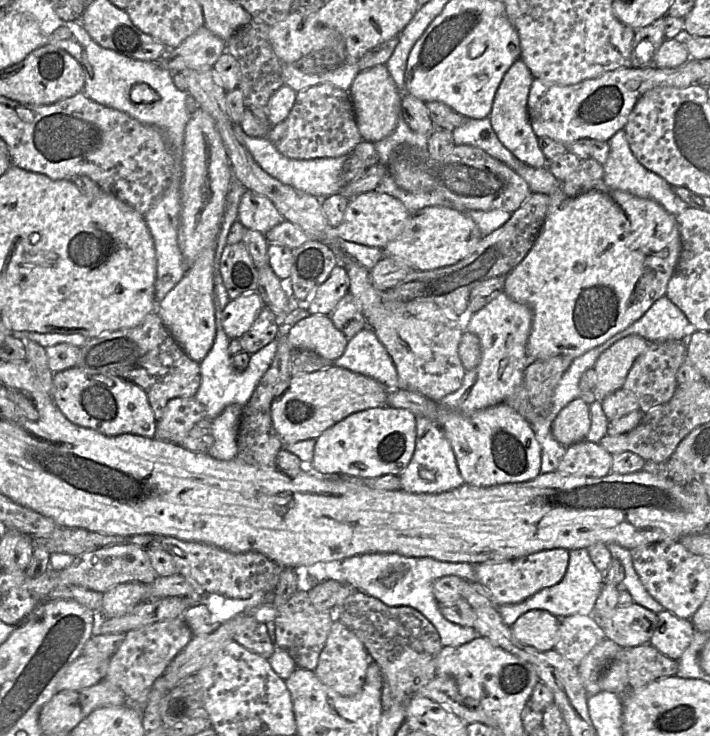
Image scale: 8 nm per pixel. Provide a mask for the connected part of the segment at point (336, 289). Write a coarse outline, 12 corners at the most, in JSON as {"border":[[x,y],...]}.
{"border":[[342,264],[315,290],[305,306],[328,315],[349,291]]}

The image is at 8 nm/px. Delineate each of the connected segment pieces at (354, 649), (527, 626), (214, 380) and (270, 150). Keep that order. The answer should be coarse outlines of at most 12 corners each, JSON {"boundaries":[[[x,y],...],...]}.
{"boundaries":[[[334,620],[317,678],[338,694],[360,693],[370,657]],[[531,610],[512,625],[513,637],[538,651],[554,650],[560,619]],[[213,264],[216,335],[199,363],[195,398],[213,420],[231,404],[245,406],[277,351],[273,340],[236,371],[222,311],[229,302]],[[266,137],[238,141],[283,184],[323,199],[347,183],[342,166],[352,153],[298,160]]]}

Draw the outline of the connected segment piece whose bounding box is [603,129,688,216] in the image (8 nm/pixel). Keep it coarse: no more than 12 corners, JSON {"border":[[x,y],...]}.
{"border":[[624,129],[609,140],[604,183],[659,203],[677,216],[688,206],[642,166]]}

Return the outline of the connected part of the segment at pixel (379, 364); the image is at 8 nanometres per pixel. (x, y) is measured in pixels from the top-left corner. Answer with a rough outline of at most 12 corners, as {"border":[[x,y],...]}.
{"border":[[369,327],[333,365],[398,389],[386,348]]}

